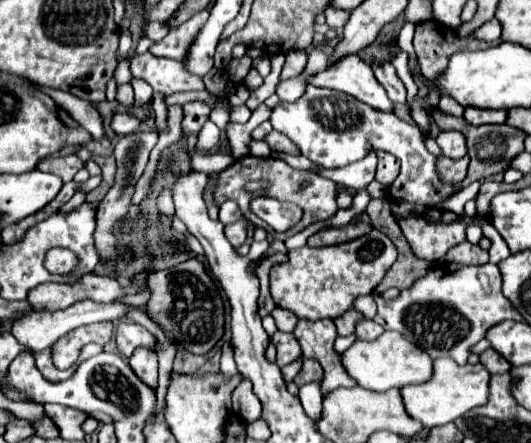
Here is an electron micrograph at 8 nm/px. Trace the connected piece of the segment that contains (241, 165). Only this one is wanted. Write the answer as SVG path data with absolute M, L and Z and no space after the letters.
M247 155L247 157L241 157L241 159L235 159L235 163L231 167L227 167L225 171L219 173L219 187L215 191L215 201L217 205L221 205L223 201L227 199L233 199L243 217L249 219L255 227L265 227L269 229L259 217L255 217L251 211L249 211L249 191L245 189L245 185L249 181L267 181L267 189L263 193L267 193L269 197L273 199L279 199L279 201L291 201L295 205L299 205L303 209L303 219L293 227L289 229L289 233L283 233L281 239L287 239L295 233L299 233L301 229L305 229L307 225L315 223L315 221L323 221L323 219L329 219L337 213L337 195L339 195L339 189L337 185L331 181L331 179L325 179L321 175L315 175L313 171L305 171L305 169L293 169L291 165L287 165L285 161L281 159L275 159L275 157L253 157L253 155Z

